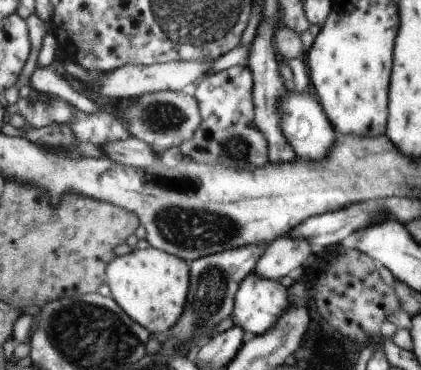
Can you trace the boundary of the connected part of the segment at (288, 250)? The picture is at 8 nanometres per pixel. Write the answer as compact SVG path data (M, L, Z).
M281 236L264 247L264 253L252 272L265 279L278 280L296 267L310 262L311 257L312 249L305 239Z

